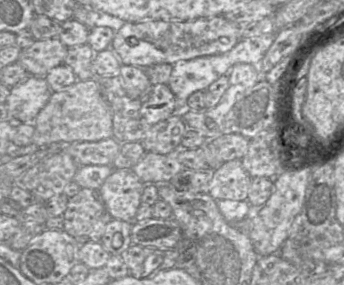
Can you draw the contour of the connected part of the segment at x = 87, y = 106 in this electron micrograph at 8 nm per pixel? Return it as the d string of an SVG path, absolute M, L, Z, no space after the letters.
M96 78L87 81L78 80L68 88L53 92L33 124L35 126L34 141L29 146L39 148L51 144L97 142L113 137L112 110Z

